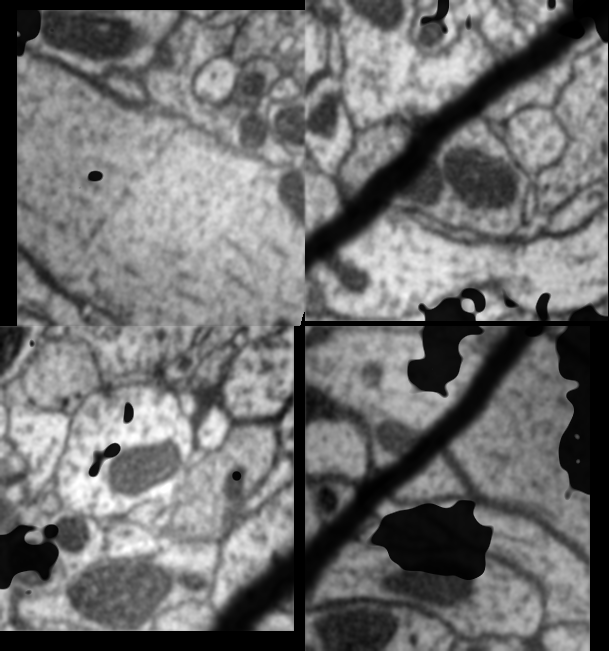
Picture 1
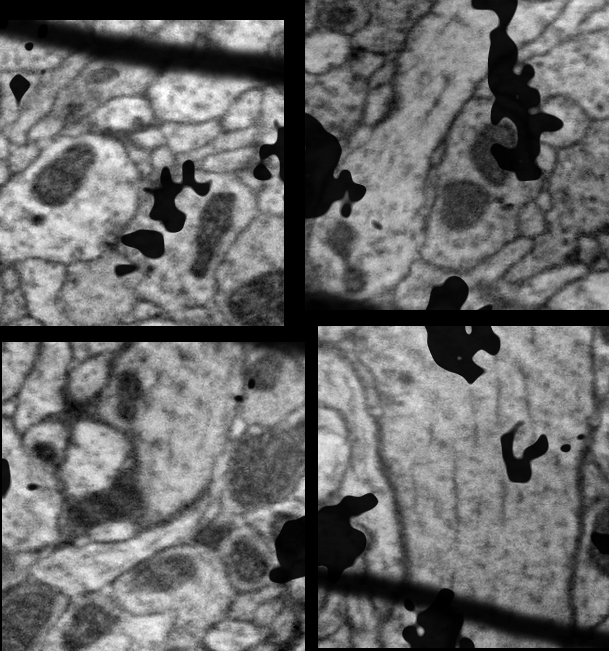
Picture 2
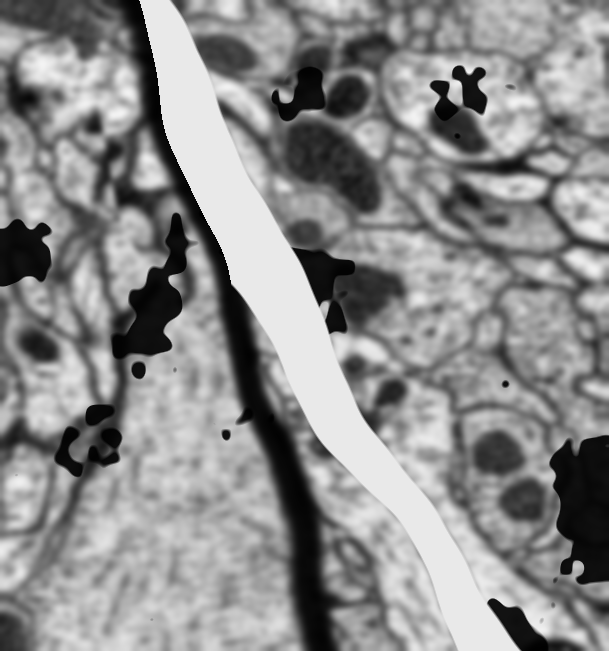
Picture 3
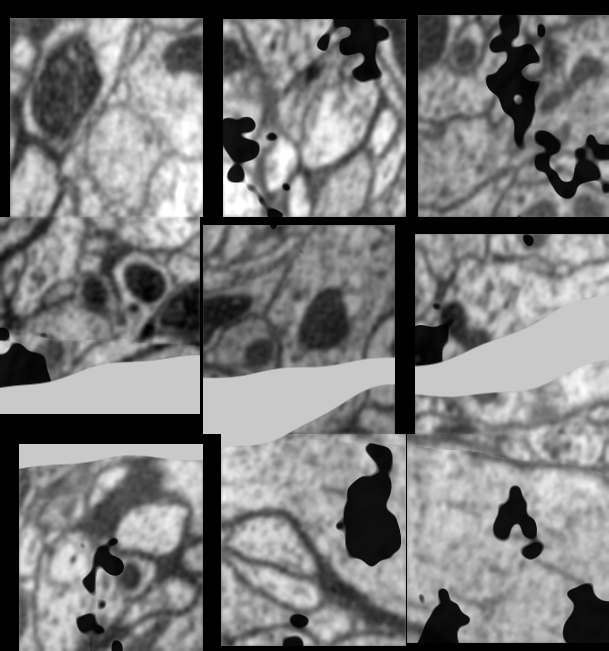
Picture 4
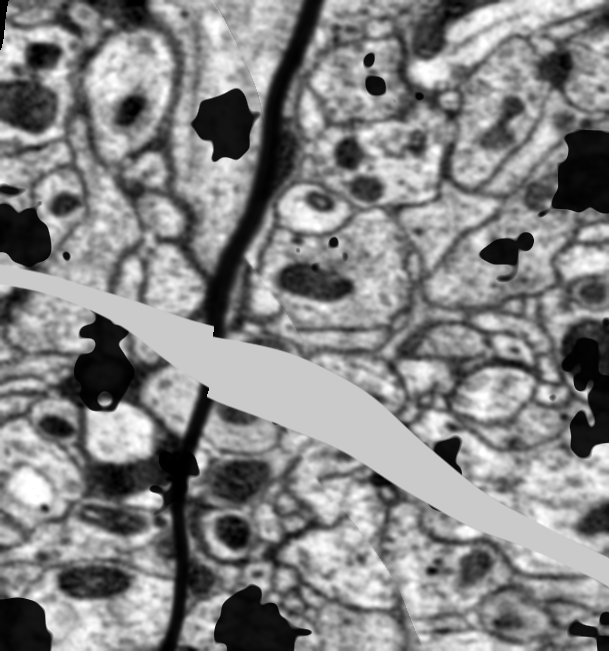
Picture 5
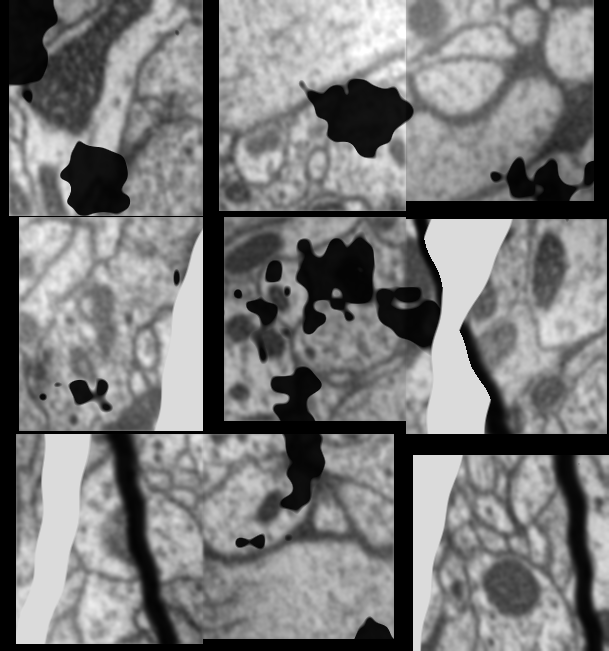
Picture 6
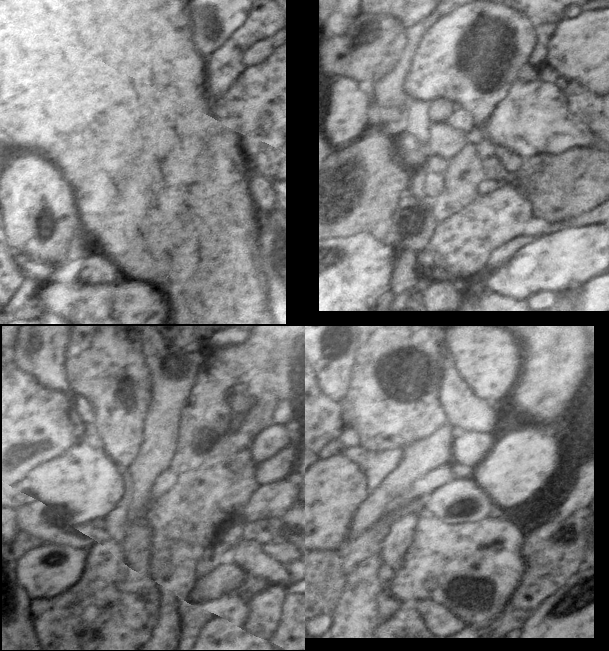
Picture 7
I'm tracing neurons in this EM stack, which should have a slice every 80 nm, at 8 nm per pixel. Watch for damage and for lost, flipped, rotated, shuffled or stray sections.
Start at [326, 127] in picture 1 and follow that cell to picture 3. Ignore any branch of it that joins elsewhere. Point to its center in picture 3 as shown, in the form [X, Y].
[590, 264]

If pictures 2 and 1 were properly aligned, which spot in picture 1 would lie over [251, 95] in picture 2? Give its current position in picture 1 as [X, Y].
[282, 327]

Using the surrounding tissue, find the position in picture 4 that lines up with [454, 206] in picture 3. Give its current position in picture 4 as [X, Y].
[269, 248]

